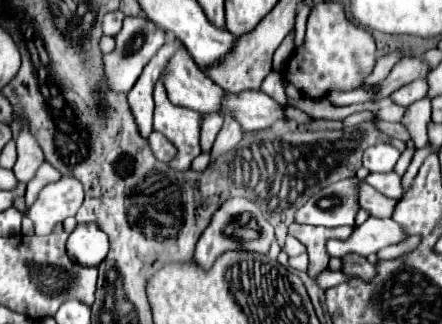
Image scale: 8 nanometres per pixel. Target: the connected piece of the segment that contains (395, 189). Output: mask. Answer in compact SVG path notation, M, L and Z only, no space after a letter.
M394 172L388 174L368 174L366 182L376 188L380 194L390 196L390 198L400 198L402 196L402 186L400 186L400 176Z

